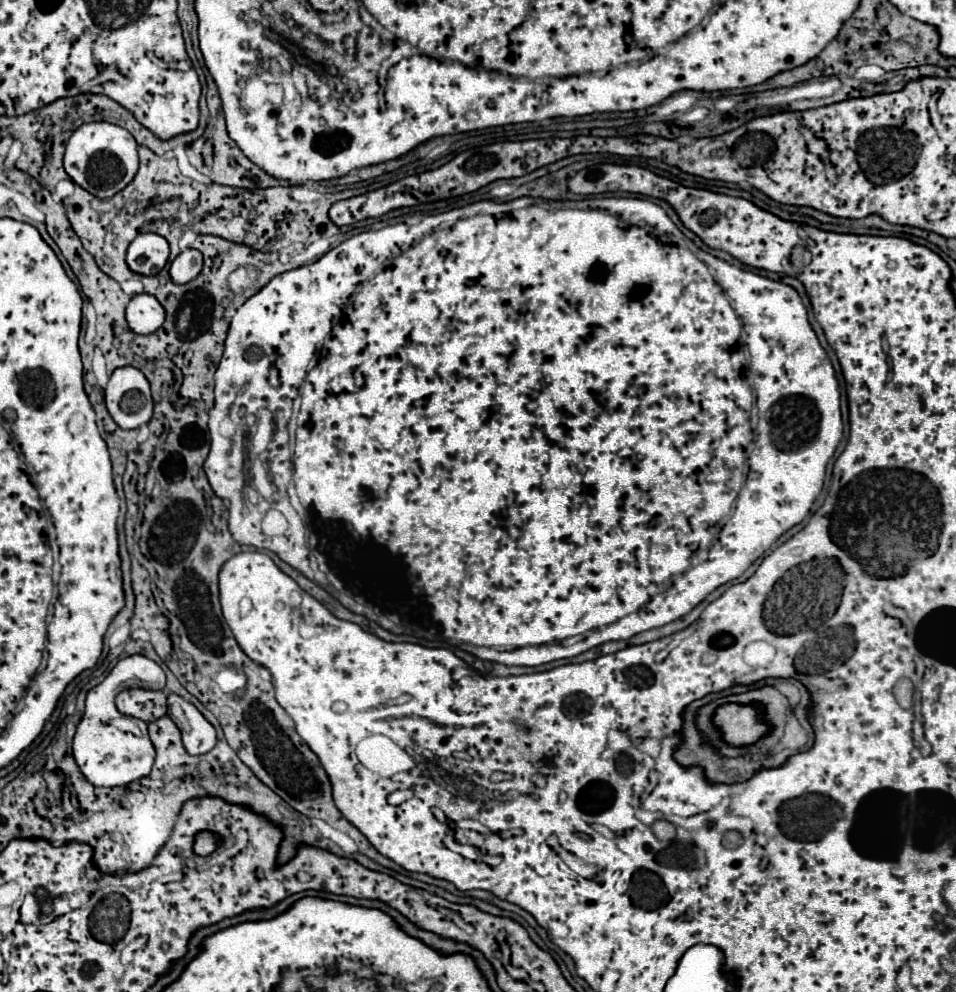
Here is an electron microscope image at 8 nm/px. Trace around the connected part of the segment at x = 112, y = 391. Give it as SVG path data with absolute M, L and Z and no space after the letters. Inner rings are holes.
M134 366L116 368L116 372L112 372L104 390L104 402L110 416L124 430L138 428L152 418L150 384Z

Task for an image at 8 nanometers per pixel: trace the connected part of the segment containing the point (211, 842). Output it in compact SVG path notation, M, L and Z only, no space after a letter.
M196 836L196 846L194 846L194 854L198 856L208 856L212 854L220 844L220 836Z

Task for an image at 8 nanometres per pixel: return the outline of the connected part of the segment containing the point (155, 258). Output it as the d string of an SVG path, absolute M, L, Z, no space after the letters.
M140 234L128 248L126 262L132 272L142 276L158 274L168 260L168 242L158 234Z

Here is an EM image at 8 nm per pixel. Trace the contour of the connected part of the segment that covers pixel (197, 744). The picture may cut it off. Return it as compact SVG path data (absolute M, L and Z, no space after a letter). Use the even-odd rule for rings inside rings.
M170 694L176 704L182 706L186 720L188 720L188 730L184 732L184 748L188 754L206 754L214 748L216 744L216 730L214 726L202 716L202 712L188 700L184 700L178 694Z

